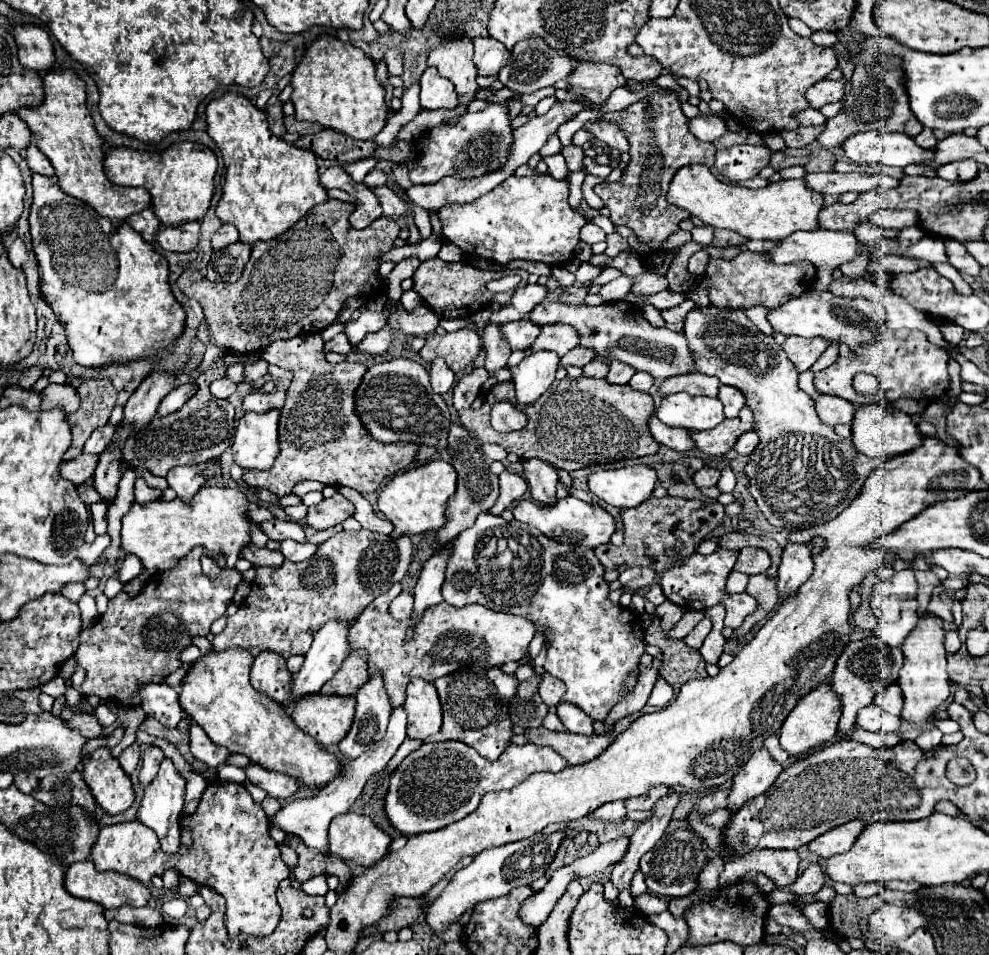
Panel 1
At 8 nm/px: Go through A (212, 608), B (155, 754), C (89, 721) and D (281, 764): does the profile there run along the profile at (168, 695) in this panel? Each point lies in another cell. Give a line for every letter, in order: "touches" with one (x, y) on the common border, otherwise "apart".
A: touches (148, 685)
B: apart
C: apart
D: touches (178, 702)

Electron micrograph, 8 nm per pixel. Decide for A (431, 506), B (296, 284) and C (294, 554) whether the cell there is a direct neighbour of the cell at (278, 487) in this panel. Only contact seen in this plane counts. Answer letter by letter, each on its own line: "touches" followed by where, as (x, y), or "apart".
A: touches (402, 471)
B: touches (288, 339)
C: apart

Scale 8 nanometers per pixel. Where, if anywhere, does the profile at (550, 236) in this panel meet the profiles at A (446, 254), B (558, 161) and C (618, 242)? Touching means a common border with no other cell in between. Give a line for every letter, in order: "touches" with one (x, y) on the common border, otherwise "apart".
A: touches (456, 245)
B: touches (556, 179)
C: apart

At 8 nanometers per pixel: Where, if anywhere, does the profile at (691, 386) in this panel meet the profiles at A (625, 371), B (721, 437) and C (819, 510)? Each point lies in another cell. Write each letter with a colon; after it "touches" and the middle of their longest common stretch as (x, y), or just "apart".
A: apart
B: apart
C: touches (709, 375)

